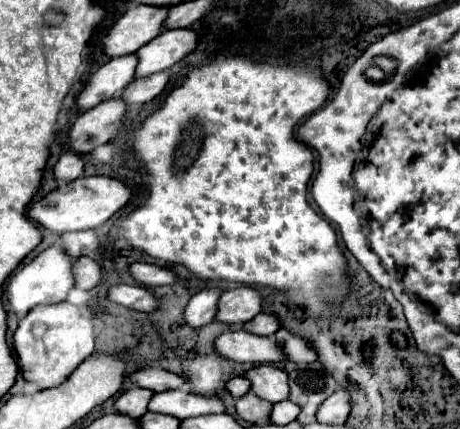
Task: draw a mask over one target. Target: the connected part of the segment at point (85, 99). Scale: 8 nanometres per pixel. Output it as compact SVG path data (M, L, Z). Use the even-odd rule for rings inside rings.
M122 55L112 57L106 65L102 65L86 83L82 93L78 95L78 107L90 109L102 101L108 101L114 95L120 95L130 81L134 81L138 57L134 55Z

